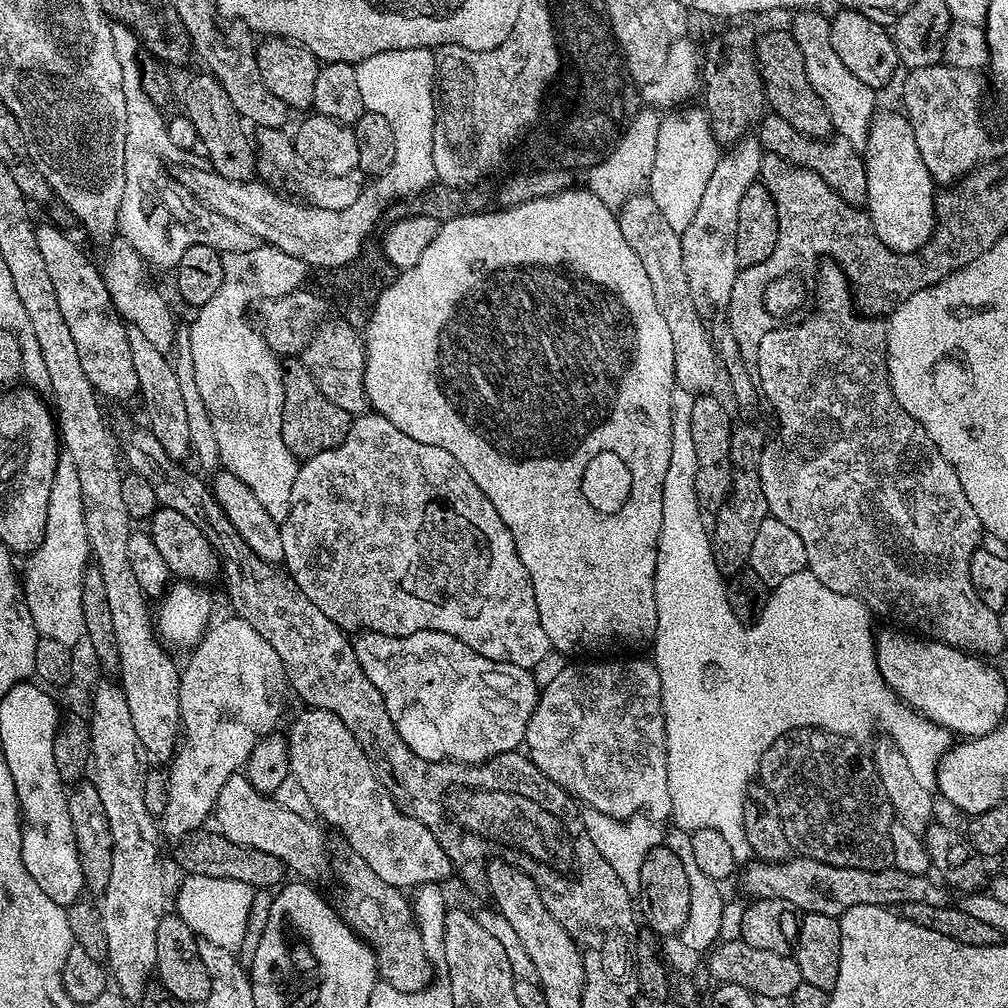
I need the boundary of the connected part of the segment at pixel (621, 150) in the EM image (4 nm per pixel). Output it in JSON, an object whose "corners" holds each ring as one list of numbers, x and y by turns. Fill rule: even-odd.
{"corners":[[643,107,642,111,637,115,635,113,629,119,624,132,613,146,610,154,600,160,595,167,589,169,587,189,594,193,607,208,619,209,630,197,641,193,647,187,654,167,661,119,657,109]]}

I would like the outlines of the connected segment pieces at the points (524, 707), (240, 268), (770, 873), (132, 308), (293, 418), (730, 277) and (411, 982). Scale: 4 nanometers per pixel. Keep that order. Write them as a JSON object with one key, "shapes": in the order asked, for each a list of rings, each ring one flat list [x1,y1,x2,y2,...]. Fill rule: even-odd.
{"shapes":[[[364,630,357,636,360,637,355,637,352,640,352,649,358,658,358,662,366,674,366,678,370,678,370,682,376,687,378,694,382,694,384,705,390,714,390,722,394,722,402,742,406,742,408,749,414,754,418,754,418,758,423,760,439,760,441,762,455,762,458,764,484,764,498,754,515,752,523,745,526,726,534,714,536,702,540,699,541,691,533,673,529,669,522,666,514,666,510,662,494,662,490,658,482,658,482,654,470,650,470,646,466,646,466,642,462,642,450,634,442,634,434,630,422,630,409,636,391,636,390,634]],[[265,244,257,245,254,250,223,252,221,260,222,286,218,286,217,293,206,303,208,306,230,304,245,309,252,300,271,302,297,291,303,285,301,283,308,272,308,266,301,259]],[[799,854,787,860,752,862,748,866,744,872,744,888,749,892,749,897,758,900,782,898,800,909,801,913,813,912,839,918,854,906,899,906,910,902,946,906,950,903,949,889,939,879,931,875,906,874,906,870,898,870,894,866,882,870,858,870,830,866]],[[116,238,107,245,108,257,102,263,102,275,108,282,108,293,112,296,113,304,118,306,118,311,131,327,136,328,157,350,165,354,173,351,176,342,176,329,178,321,168,316,168,304,164,296,152,284,144,281,146,265,144,259,122,238]],[[288,358,283,361,284,405,282,406,282,442,286,442,286,450,301,461,306,461,314,454,322,454,322,450,330,450,346,438,354,419,346,410,334,406,322,390,318,390,318,382,306,370,303,359]],[[745,134,719,157,714,172,702,193,702,200,694,218,680,233,682,266,686,270,688,285,697,301,705,300,718,310,731,301,738,273,736,262,736,235,738,234,738,206,750,185,760,175,762,149,755,135],[728,152,728,153,726,153]],[[345,851,345,856,340,856,331,861,330,868,340,879,340,884,344,889,340,892,340,904,338,911,340,917,352,927,353,932,360,937,364,943,372,947,372,952,376,955,376,971,379,979,385,984,394,986,403,992,420,992,433,983,432,964,430,953,422,946,420,929,416,927,416,921,412,914,412,905,409,897,401,889,390,886,370,870,370,866,357,854,357,852]]]}

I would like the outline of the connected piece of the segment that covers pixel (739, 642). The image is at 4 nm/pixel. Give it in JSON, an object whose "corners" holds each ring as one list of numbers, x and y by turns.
{"corners":[[676,387,670,398,670,466,666,466,666,482,662,482,662,530,658,538,658,558,656,559,656,573,654,574,654,598,658,610,658,630,654,641,654,663,658,670,658,678,662,682,662,710,664,711,664,725,666,726,666,750,668,751,668,789,670,790,670,802,672,803,671,821,676,822,675,827,679,831,689,834,709,828,718,830,738,862,744,862,752,856,752,847,746,842,744,833,744,801,748,799,748,790,758,772,758,761,778,739,783,732,792,728,822,728,827,731,846,736,850,740,864,742,864,739,875,730,876,726,885,728,887,735,898,750,910,762,910,770,914,770,917,776,924,778,935,773,936,765,940,763,945,752,954,743,953,733,933,720,927,720,923,714,913,712,907,704,901,702,891,686,882,678,876,661,876,637,872,620,874,613,858,598,848,596,845,592,837,592,835,588,826,586,813,572,803,571,798,574,790,574,790,578,782,578,782,582,775,585,769,591,768,600,764,609,752,623,739,620,730,610,726,599,725,589,722,587,722,577,719,568,714,562,714,554,710,547,710,528,704,525,705,513,698,502,698,494,694,494,694,474,698,470,698,457,694,447,694,438,690,435,690,420,696,401,695,393]]}

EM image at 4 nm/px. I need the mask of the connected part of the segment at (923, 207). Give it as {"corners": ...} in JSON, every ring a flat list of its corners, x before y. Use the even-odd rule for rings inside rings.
{"corners":[[882,110,876,113,872,118,871,128,868,131,863,153,867,184,866,215,871,218,872,222,876,220,894,220,894,226,896,226,896,220,902,220,904,222,904,244,916,244,912,240,916,240,916,234,918,234,916,228,918,226,924,226,924,228,928,226,924,230,925,242,933,234,936,223,936,184,932,180,929,171,926,170,926,164,923,162,918,149,914,146,908,117,899,111,896,112,884,112]]}

